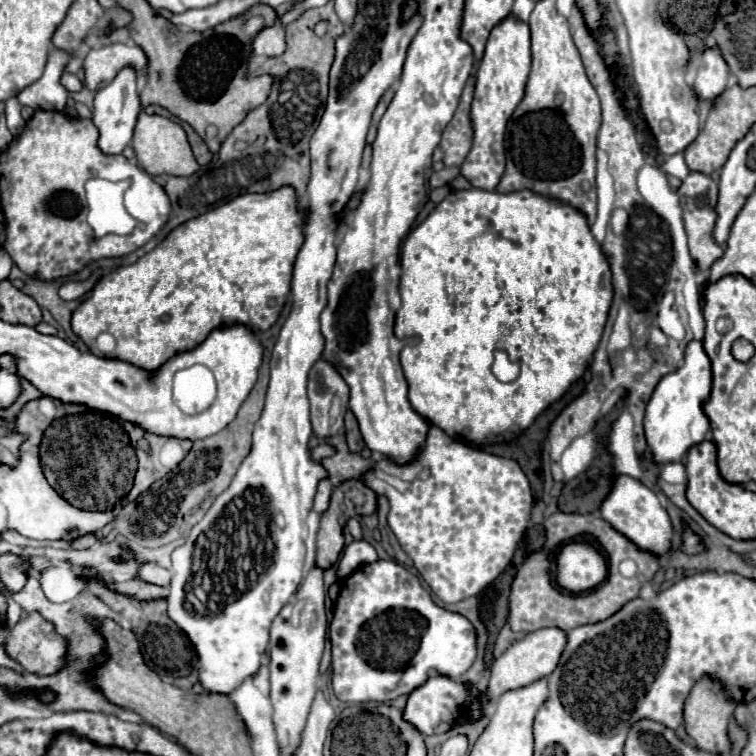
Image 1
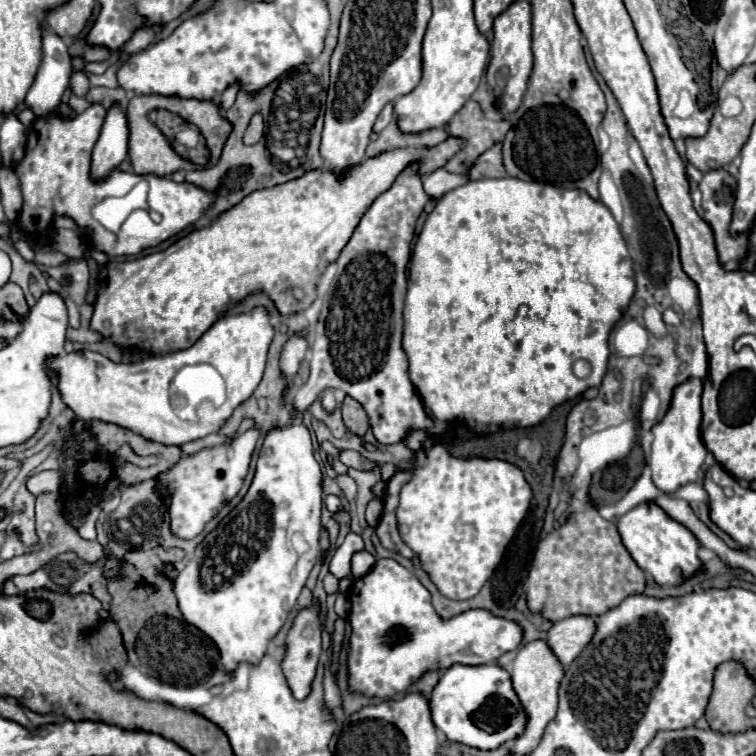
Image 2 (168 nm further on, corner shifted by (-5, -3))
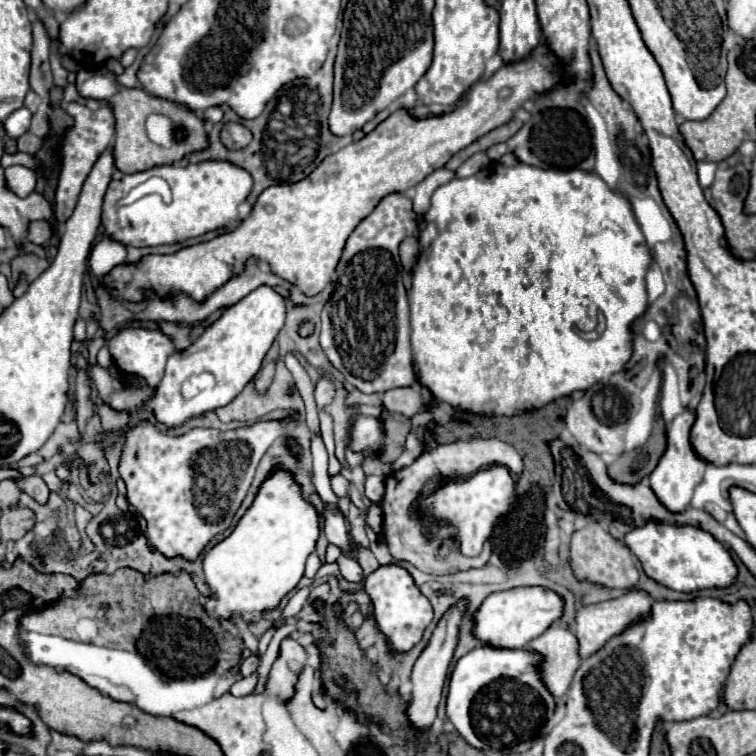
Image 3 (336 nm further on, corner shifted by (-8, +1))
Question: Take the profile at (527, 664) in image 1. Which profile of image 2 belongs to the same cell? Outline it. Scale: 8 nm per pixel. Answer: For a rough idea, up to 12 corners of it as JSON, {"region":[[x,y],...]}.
{"region":[[578,614],[546,640],[564,666],[590,644],[596,616]]}

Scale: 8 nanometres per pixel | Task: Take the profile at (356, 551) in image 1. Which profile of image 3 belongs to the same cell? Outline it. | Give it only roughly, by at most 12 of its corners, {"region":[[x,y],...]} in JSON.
{"region":[[313,436],[311,482],[321,500],[337,508],[327,472],[325,444]]}

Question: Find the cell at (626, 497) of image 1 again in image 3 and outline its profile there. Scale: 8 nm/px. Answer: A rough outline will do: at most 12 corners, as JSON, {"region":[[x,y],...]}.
{"region":[[649,520],[623,540],[671,590],[735,582],[731,554],[701,528]]}

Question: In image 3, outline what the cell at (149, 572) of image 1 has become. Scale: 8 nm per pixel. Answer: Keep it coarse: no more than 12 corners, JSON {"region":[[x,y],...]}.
{"region":[[41,476],[17,480],[19,488],[39,504],[47,504],[51,492]]}

